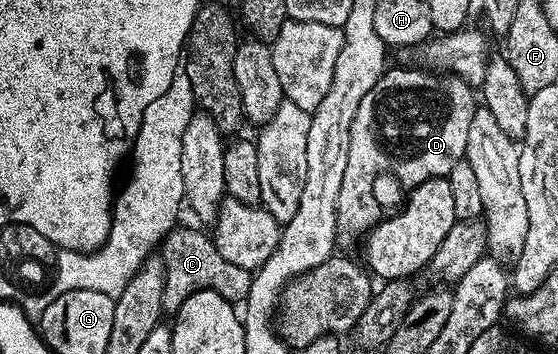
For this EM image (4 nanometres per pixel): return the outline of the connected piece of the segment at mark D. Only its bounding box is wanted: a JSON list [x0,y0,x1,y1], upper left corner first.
[337,67,475,245]

